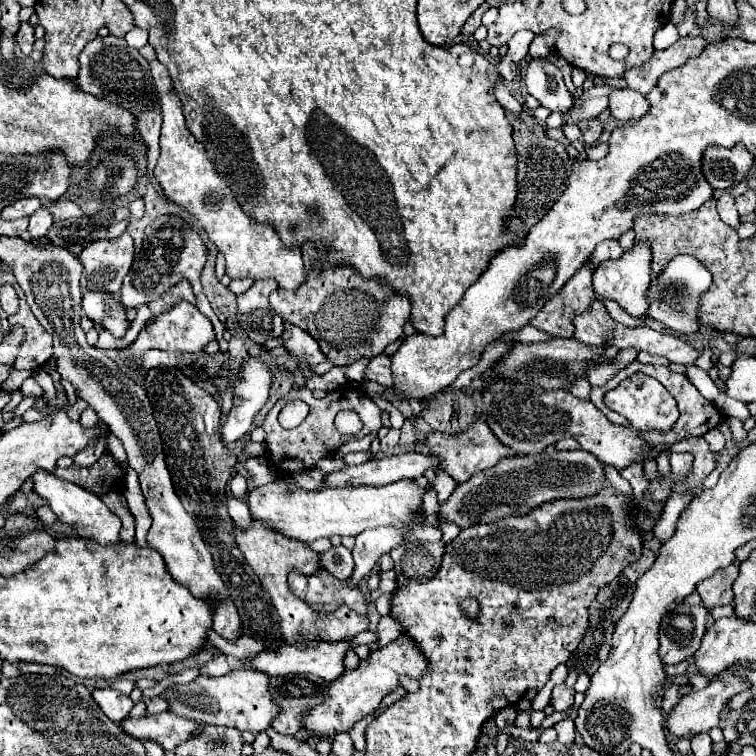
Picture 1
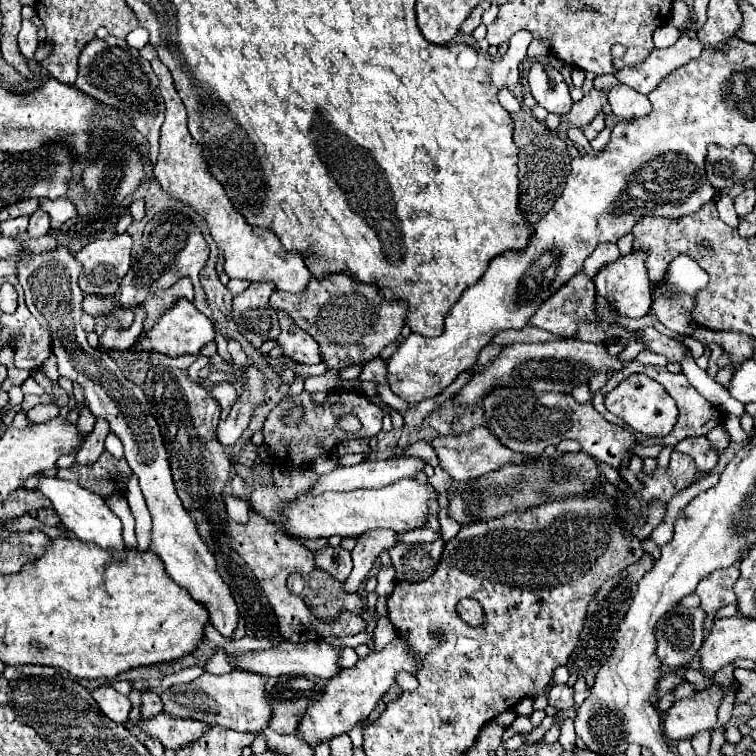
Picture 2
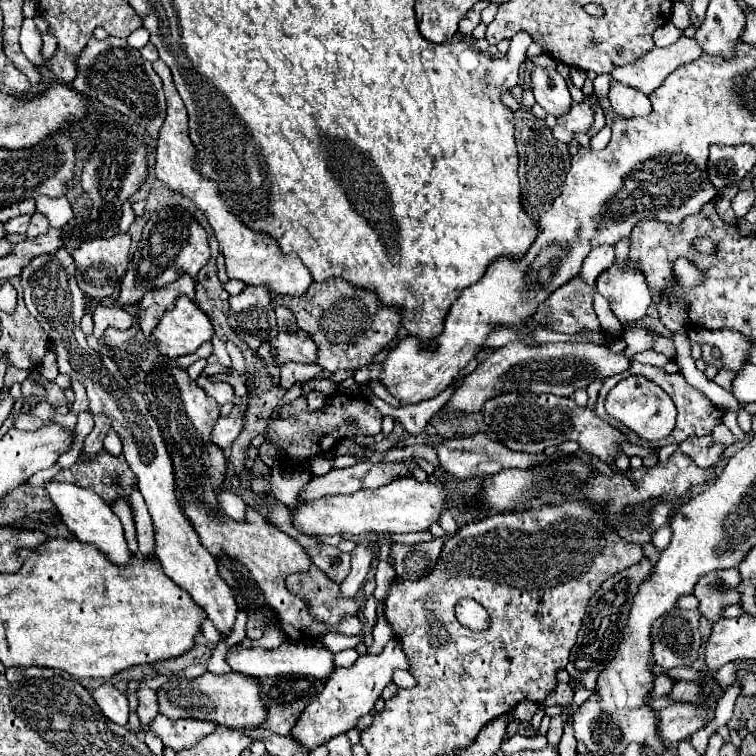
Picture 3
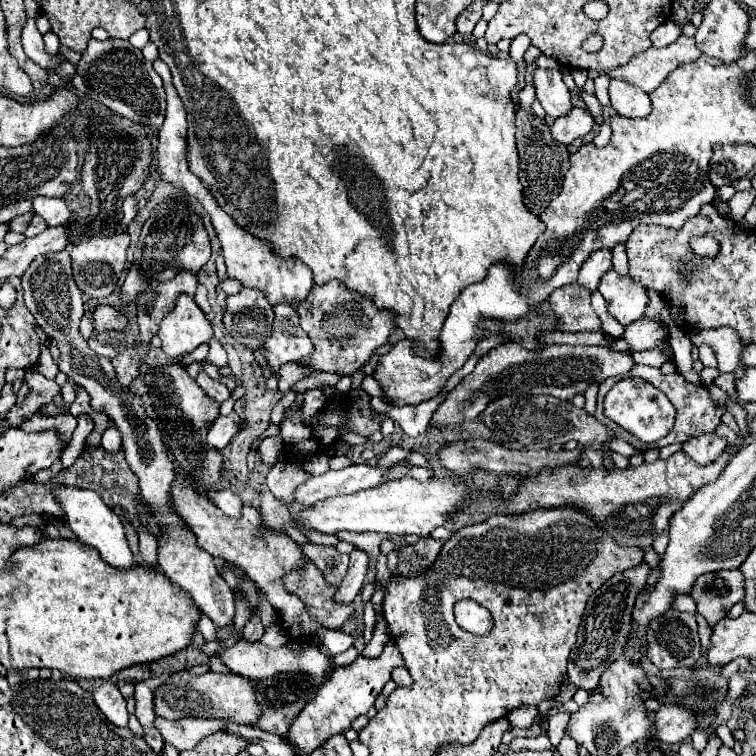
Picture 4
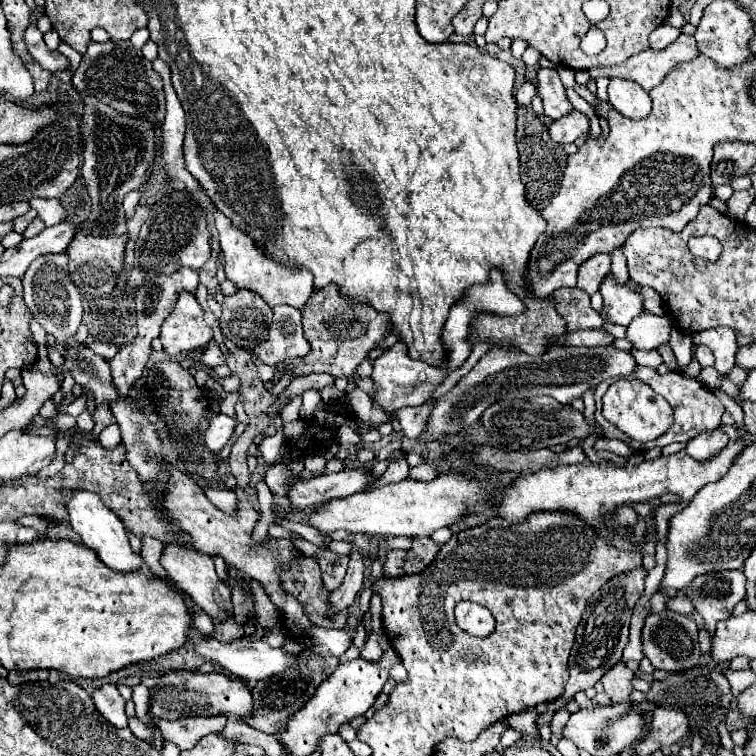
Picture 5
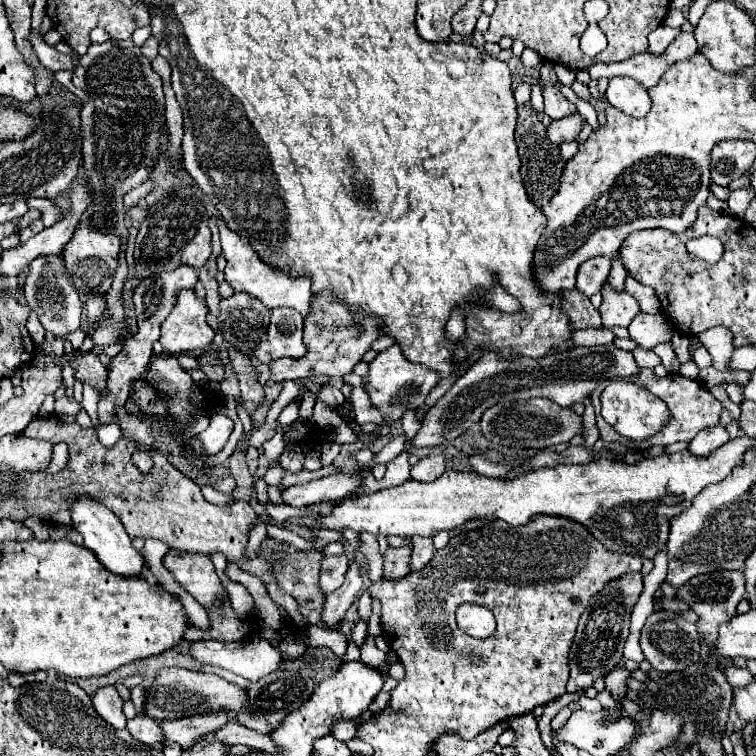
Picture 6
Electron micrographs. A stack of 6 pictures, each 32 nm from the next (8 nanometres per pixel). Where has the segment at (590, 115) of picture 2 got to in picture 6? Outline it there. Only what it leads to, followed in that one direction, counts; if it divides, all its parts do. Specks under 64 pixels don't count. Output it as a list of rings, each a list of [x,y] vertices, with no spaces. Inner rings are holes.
[[[572,114],[572,116],[566,116],[564,120],[554,120],[548,128],[546,128],[546,136],[552,144],[560,146],[562,142],[568,142],[572,138],[578,136],[580,128],[582,128],[582,116],[580,114]]]

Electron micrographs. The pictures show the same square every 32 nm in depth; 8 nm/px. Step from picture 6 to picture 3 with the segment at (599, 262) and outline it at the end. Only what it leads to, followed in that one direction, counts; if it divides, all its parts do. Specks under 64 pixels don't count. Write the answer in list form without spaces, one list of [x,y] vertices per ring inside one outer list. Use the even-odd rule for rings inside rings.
[[[604,246],[604,248],[594,248],[594,250],[588,254],[588,260],[584,260],[584,264],[582,264],[580,278],[594,288],[598,276],[600,276],[604,270],[608,270],[612,264],[614,264],[614,246],[612,246],[612,248],[608,248],[608,246]]]

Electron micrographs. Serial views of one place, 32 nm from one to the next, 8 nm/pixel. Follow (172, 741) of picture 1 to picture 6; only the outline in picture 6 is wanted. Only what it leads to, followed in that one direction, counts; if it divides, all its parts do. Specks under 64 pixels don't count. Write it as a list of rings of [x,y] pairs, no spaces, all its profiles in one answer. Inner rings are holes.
[[[226,710],[208,712],[208,714],[194,714],[190,718],[162,722],[162,730],[168,740],[178,742],[182,748],[190,748],[190,746],[194,746],[194,742],[198,738],[222,728],[226,724],[226,720],[228,720]]]

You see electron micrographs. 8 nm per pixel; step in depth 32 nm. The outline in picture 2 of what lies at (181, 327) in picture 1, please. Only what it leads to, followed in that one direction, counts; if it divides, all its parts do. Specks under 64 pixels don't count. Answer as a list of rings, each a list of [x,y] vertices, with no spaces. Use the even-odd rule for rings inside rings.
[[[180,298],[174,308],[164,312],[164,316],[158,320],[158,324],[144,336],[144,340],[138,342],[142,350],[154,350],[168,356],[182,356],[182,354],[198,354],[198,350],[214,340],[214,324],[210,318],[206,318],[190,300]]]

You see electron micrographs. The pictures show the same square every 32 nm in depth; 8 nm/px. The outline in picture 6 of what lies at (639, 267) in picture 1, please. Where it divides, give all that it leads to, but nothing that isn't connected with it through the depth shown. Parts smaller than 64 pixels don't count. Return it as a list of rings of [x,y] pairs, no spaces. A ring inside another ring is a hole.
[[[608,284],[602,288],[604,302],[600,306],[600,316],[602,316],[602,326],[612,328],[612,326],[628,326],[632,318],[640,312],[640,306],[634,296],[628,292],[614,292]]]

